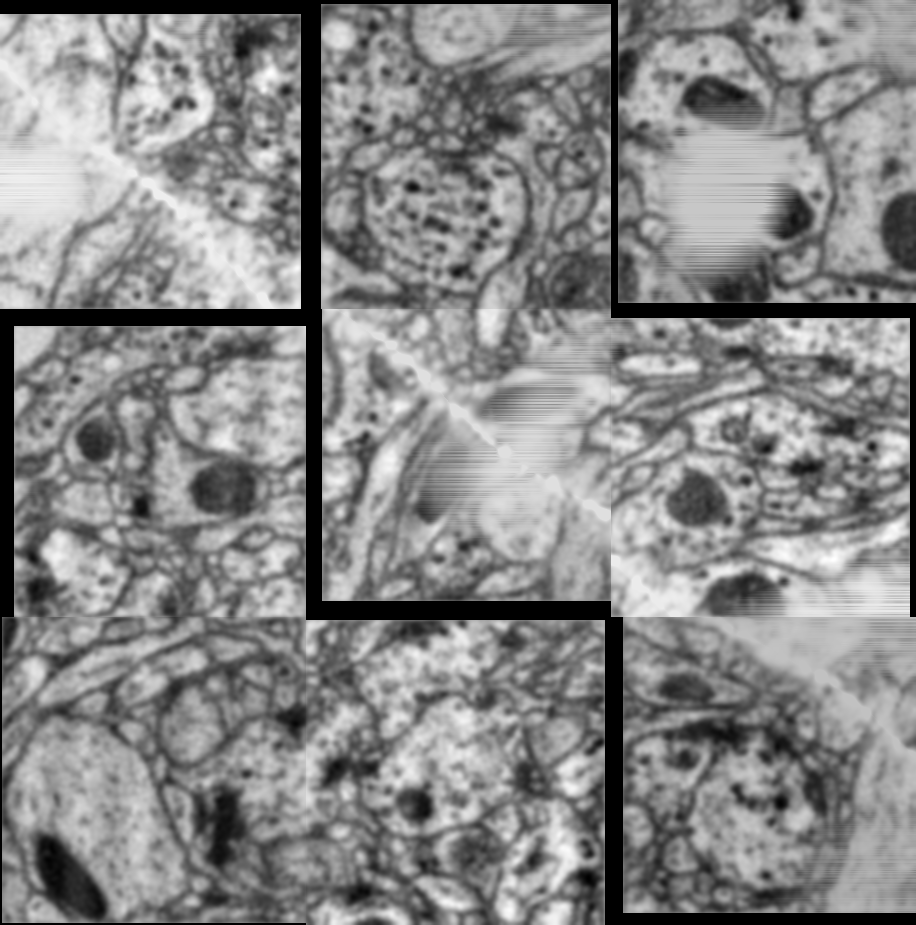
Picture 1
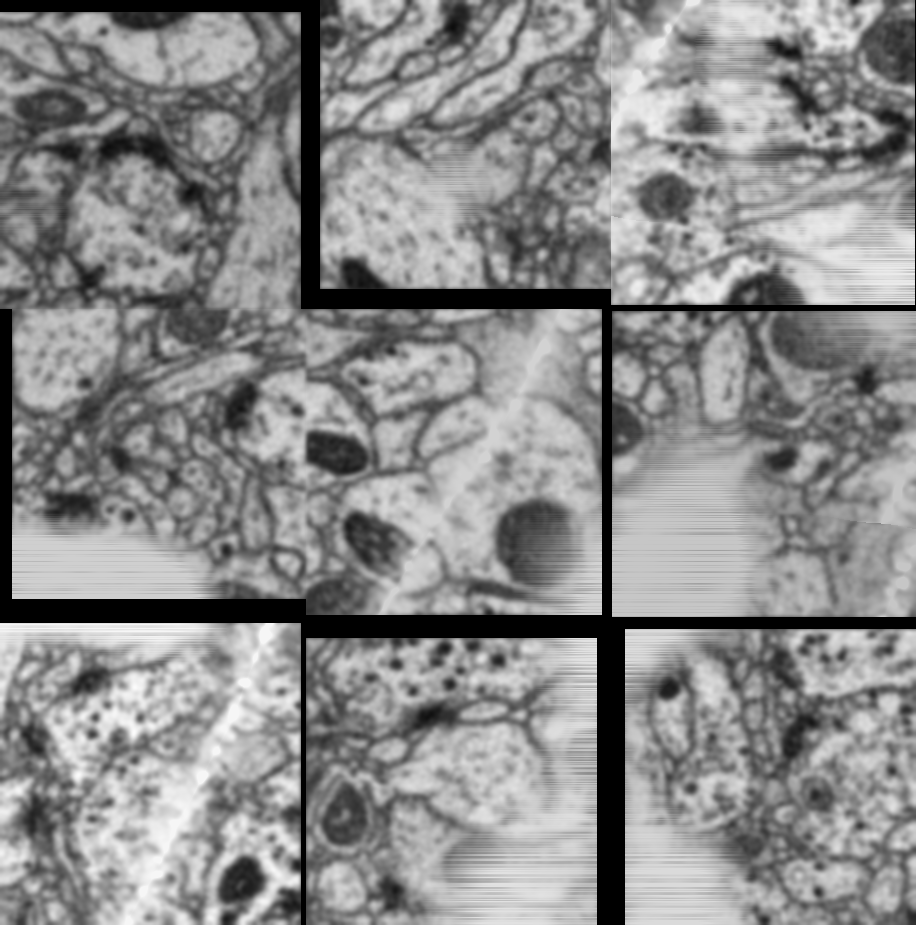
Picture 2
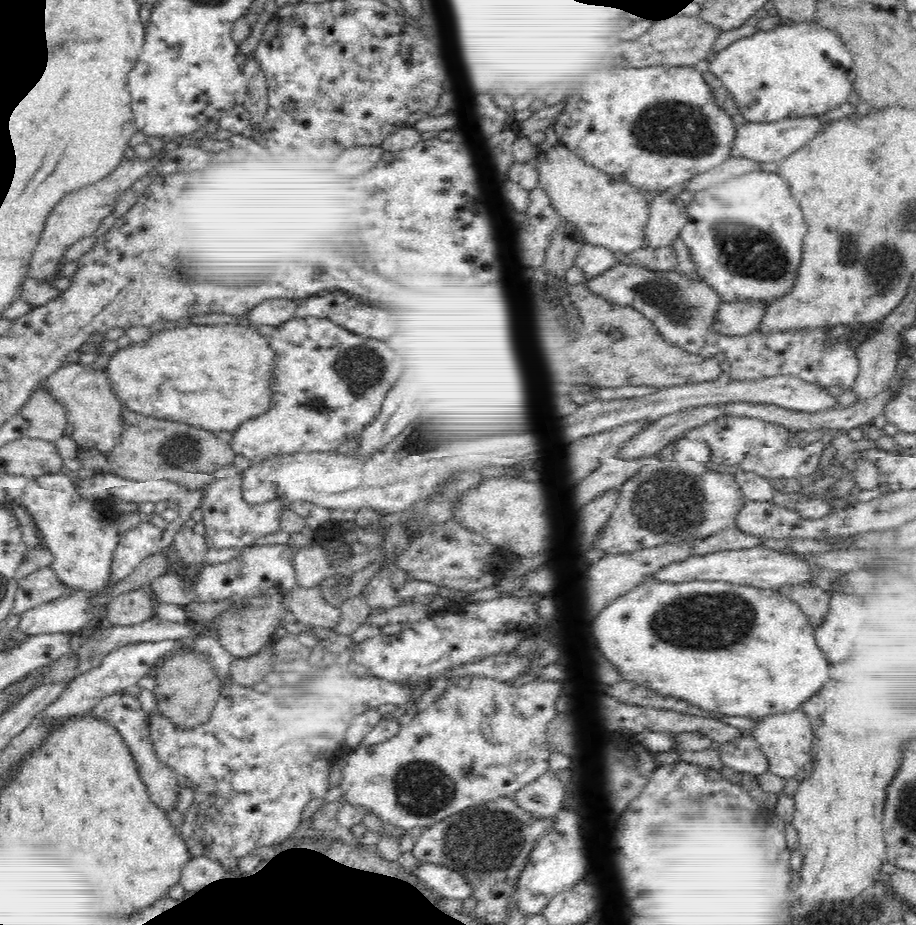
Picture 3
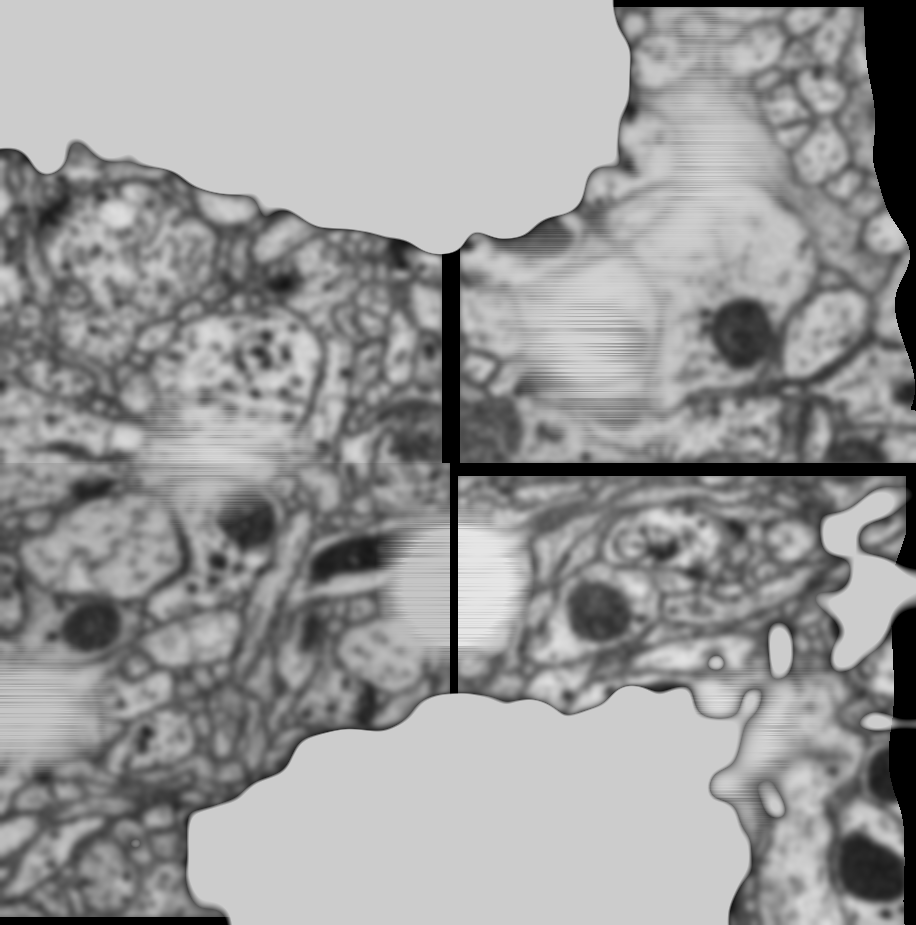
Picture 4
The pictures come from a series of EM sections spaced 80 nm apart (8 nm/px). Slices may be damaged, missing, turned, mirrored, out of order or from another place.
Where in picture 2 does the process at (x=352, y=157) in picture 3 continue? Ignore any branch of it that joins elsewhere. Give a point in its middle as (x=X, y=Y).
(x=909, y=836)

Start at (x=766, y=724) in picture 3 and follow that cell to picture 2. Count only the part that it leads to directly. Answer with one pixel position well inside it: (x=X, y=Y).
(x=214, y=134)

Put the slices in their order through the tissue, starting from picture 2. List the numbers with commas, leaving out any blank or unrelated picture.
2, 1, 4, 3

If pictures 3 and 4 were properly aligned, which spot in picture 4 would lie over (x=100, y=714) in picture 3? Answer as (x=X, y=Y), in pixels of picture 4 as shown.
(x=28, y=904)

